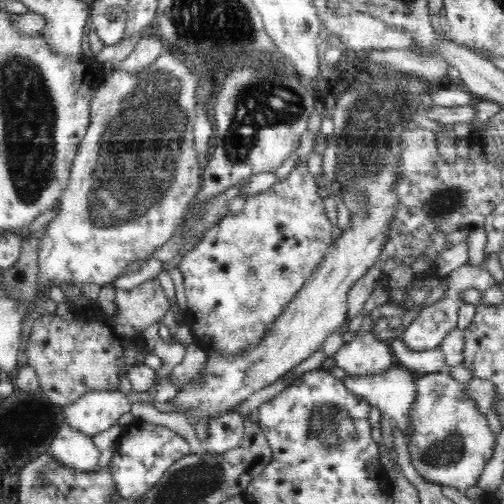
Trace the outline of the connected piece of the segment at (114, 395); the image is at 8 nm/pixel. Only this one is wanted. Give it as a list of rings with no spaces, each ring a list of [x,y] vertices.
[[[119,390],[90,392],[78,402],[64,406],[66,424],[94,437],[118,424],[124,414],[130,413],[130,398],[131,394],[123,394]]]

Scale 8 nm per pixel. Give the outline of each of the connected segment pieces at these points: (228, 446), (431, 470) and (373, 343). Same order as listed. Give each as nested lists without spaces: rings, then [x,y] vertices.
[[[236,412],[223,413],[209,425],[209,437],[204,448],[212,456],[232,450],[244,437],[245,416]]]
[[[447,371],[418,375],[416,400],[408,412],[412,434],[410,442],[407,442],[407,448],[413,467],[426,481],[454,486],[458,490],[476,484],[481,470],[484,470],[488,460],[494,456],[497,441],[496,435],[488,427],[486,416],[480,413],[476,403],[464,392],[466,385],[454,380]]]
[[[372,330],[345,342],[333,358],[335,366],[356,376],[382,374],[398,365],[388,343],[379,341]]]

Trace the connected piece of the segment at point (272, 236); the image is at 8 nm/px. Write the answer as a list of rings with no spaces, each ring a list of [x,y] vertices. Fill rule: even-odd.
[[[306,160],[298,161],[292,172],[287,178],[273,184],[264,192],[253,194],[245,198],[243,209],[236,214],[226,215],[217,225],[208,229],[202,236],[202,240],[193,246],[192,250],[187,252],[184,258],[180,261],[179,269],[183,276],[184,294],[186,295],[187,307],[184,312],[184,322],[190,326],[194,342],[200,345],[207,353],[237,353],[245,351],[250,345],[257,345],[257,342],[265,335],[265,332],[271,327],[271,324],[278,318],[283,310],[288,306],[289,302],[296,296],[296,293],[306,284],[308,278],[312,276],[316,266],[326,254],[328,248],[333,244],[331,239],[332,224],[326,213],[324,199],[318,193],[318,184],[315,177],[308,171]]]

